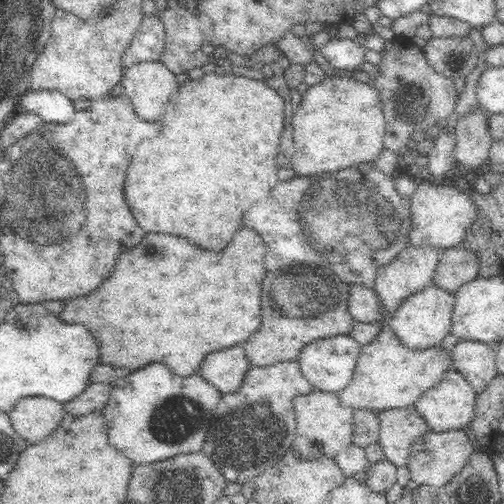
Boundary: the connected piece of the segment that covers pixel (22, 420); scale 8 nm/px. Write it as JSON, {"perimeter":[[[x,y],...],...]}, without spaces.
{"perimeter":[[[26,395],[18,399],[8,414],[14,430],[30,444],[34,444],[54,432],[66,412],[64,404],[53,398]]]}

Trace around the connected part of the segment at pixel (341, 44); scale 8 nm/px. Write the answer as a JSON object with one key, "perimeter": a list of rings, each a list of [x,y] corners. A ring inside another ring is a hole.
{"perimeter":[[[336,36],[320,51],[334,68],[351,71],[366,62],[368,50],[368,46],[363,40]]]}

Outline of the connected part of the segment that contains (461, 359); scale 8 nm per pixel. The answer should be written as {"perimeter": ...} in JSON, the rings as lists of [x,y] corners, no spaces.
{"perimeter":[[[459,338],[452,347],[454,370],[462,371],[476,392],[482,390],[497,373],[495,348],[480,339]]]}

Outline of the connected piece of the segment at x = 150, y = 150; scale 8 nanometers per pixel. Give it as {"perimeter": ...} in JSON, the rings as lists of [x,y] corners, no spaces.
{"perimeter":[[[226,70],[213,71],[203,73],[198,78],[190,78],[184,80],[178,88],[178,92],[174,94],[172,106],[168,108],[168,112],[162,116],[164,124],[162,130],[156,138],[146,140],[146,154],[140,154],[140,150],[134,152],[130,168],[128,168],[128,176],[126,176],[126,198],[130,198],[130,204],[134,206],[132,211],[138,217],[140,225],[144,230],[152,230],[152,232],[172,232],[172,234],[182,234],[182,236],[190,236],[194,238],[194,242],[202,242],[202,246],[214,246],[214,248],[222,248],[226,246],[232,236],[236,234],[236,230],[240,228],[242,216],[244,212],[252,206],[256,201],[261,201],[268,194],[268,191],[278,182],[278,168],[274,164],[278,146],[280,146],[281,138],[287,127],[287,111],[284,110],[286,100],[281,94],[278,94],[272,86],[264,81],[249,78],[248,76],[238,76]]]}

